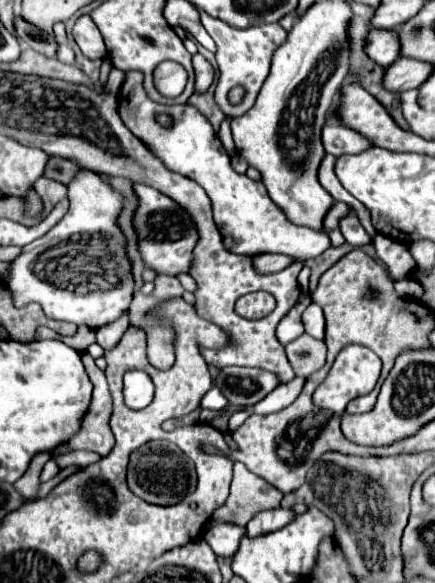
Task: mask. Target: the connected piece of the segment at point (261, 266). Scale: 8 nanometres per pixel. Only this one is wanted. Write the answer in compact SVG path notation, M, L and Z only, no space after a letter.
M258 255L258 257L254 257L254 267L260 273L276 273L276 271L282 271L284 267L288 267L292 261L294 259L284 257L284 255Z

